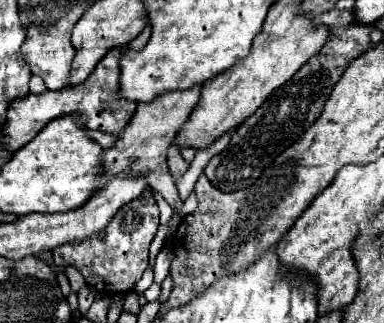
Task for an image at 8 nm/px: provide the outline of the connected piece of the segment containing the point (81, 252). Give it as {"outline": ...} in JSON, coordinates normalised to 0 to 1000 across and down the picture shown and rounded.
{"outline":[[[375,591],[359,616],[328,628],[292,672],[286,697],[255,734],[234,734],[203,752],[177,752],[135,777],[141,814],[156,827],[193,820],[219,851],[224,876],[266,913],[333,907],[365,870],[385,820],[385,765],[411,709],[411,635],[396,610],[396,591]]]}

